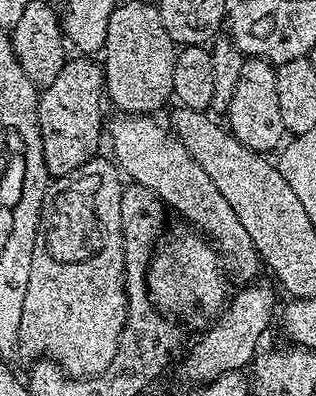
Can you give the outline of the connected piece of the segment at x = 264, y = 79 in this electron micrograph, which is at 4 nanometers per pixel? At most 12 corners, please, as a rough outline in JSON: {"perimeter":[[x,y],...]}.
{"perimeter":[[246,57],[227,113],[264,155],[287,134],[274,63]]}

